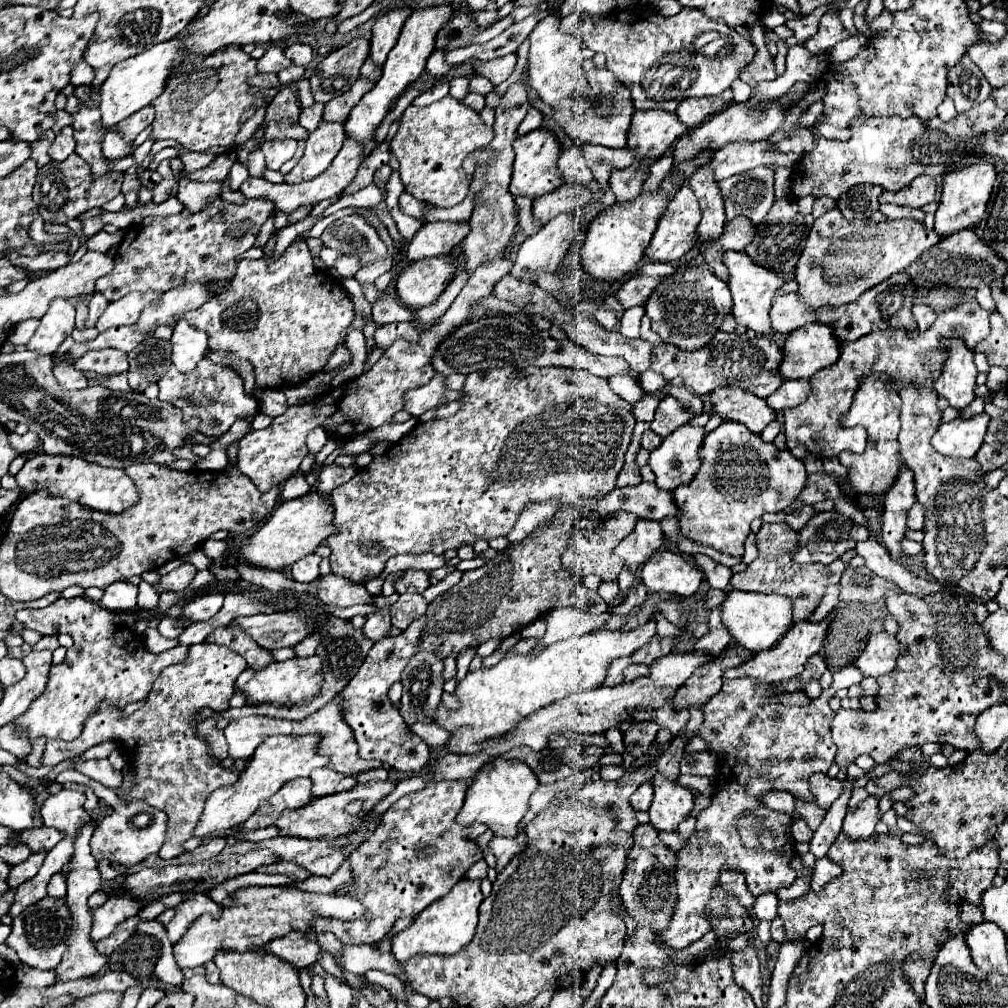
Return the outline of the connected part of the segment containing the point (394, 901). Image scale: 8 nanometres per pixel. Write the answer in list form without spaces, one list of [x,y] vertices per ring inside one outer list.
[[[440,780],[424,790],[412,792],[400,798],[380,820],[374,836],[370,836],[358,850],[350,854],[350,864],[354,870],[354,880],[358,884],[356,892],[350,896],[364,902],[368,912],[362,918],[352,922],[336,922],[336,920],[320,920],[314,930],[316,932],[332,932],[344,946],[354,944],[376,944],[380,942],[394,926],[398,918],[418,916],[420,910],[430,906],[434,900],[442,898],[458,880],[464,878],[468,868],[482,858],[476,846],[476,838],[486,830],[480,822],[470,826],[462,826],[456,822],[456,816],[464,804],[464,794],[468,790],[468,782],[462,780]]]

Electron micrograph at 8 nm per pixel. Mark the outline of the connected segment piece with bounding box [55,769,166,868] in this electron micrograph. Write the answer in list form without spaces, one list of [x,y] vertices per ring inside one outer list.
[[[68,769],[61,772],[55,782],[60,784],[71,782],[83,784],[91,788],[98,796],[98,798],[104,798],[112,808],[114,808],[114,814],[110,818],[106,818],[106,822],[100,822],[98,828],[94,830],[94,836],[90,840],[90,846],[92,846],[92,856],[96,860],[114,860],[122,866],[136,866],[140,864],[146,856],[150,854],[158,854],[160,848],[162,848],[162,842],[164,842],[164,834],[166,834],[166,814],[148,806],[146,802],[138,802],[138,800],[132,800],[132,802],[124,802],[116,796],[114,790],[94,782],[88,776],[76,771],[75,769]]]

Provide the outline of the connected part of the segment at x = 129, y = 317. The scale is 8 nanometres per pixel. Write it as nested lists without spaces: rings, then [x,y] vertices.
[[[130,292],[124,298],[110,302],[106,312],[98,318],[96,322],[96,330],[104,332],[108,328],[118,328],[118,326],[130,326],[138,320],[138,314],[142,312],[144,306],[148,306],[150,302],[158,300],[162,296],[162,292]]]

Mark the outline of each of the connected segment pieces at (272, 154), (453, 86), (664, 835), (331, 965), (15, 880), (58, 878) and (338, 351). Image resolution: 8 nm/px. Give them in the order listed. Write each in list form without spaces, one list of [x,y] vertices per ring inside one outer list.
[[[272,140],[262,144],[262,152],[266,156],[266,166],[270,170],[278,170],[284,162],[288,162],[296,152],[296,140]]]
[[[452,78],[450,80],[450,96],[462,100],[468,94],[468,78]]]
[[[686,818],[678,830],[674,830],[674,832],[660,832],[660,838],[662,838],[662,842],[666,842],[674,852],[680,852],[680,850],[686,846],[686,842],[690,840],[690,836],[692,836],[692,832],[694,832],[694,826],[696,826],[696,820],[694,820],[694,818]]]
[[[323,953],[318,962],[321,963],[327,972],[330,972],[330,974],[334,976],[338,976],[338,978],[344,982],[344,976],[342,976],[342,972],[340,972],[340,968],[337,967],[332,955]]]
[[[30,854],[30,858],[26,862],[12,866],[10,876],[8,876],[10,888],[18,888],[22,882],[34,878],[38,874],[38,870],[42,868],[42,862],[44,862],[44,854]]]
[[[58,872],[50,878],[48,896],[52,896],[52,898],[64,898],[66,896],[66,878],[62,872]]]
[[[340,344],[336,346],[335,351],[332,353],[328,362],[324,366],[324,371],[328,372],[330,370],[333,370],[334,368],[338,367],[342,363],[345,362],[350,363],[351,360],[352,360],[351,352],[348,352],[344,344]]]

